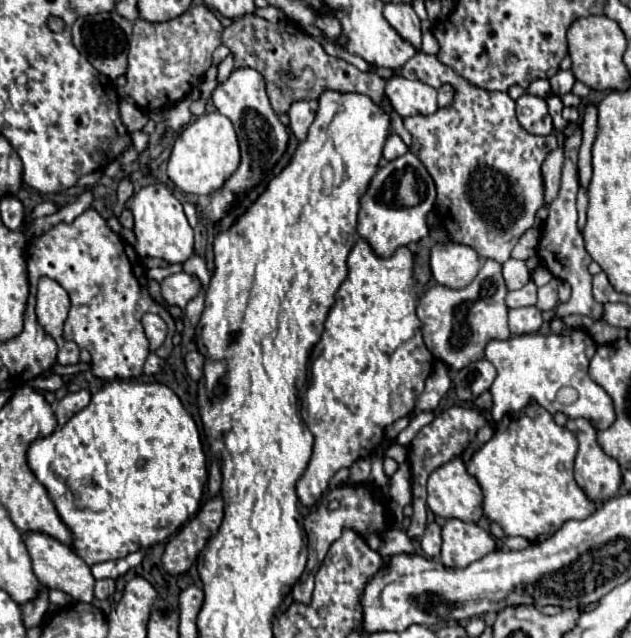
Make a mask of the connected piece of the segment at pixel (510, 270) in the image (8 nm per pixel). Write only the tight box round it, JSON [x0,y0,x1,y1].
[502,258,530,290]

